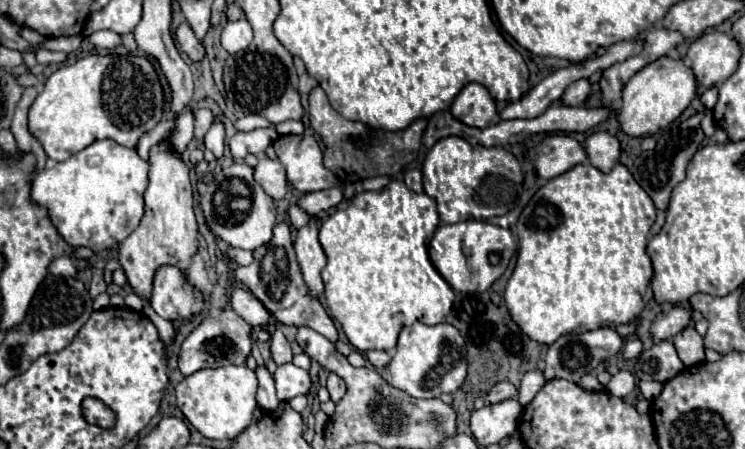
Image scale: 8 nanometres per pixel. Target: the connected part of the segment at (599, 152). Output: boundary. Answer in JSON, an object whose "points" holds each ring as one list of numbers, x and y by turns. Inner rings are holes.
{"points":[[594,132,586,138,584,150,588,154,588,162,602,172,610,172,610,168,618,162,620,142,616,136,608,132]]}

